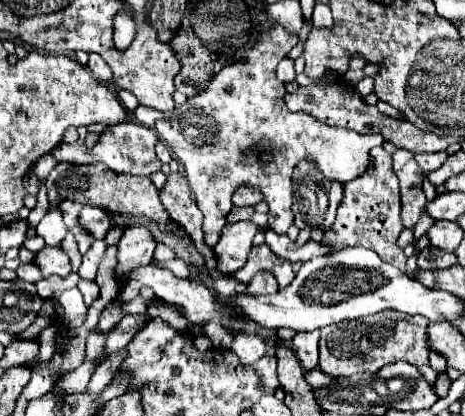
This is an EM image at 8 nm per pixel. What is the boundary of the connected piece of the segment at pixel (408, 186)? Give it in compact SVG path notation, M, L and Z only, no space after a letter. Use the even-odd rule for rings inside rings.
M398 149L394 155L394 171L400 179L402 195L402 221L406 229L414 229L420 219L420 213L426 205L426 195L422 191L424 171L416 165L414 155L406 149Z

